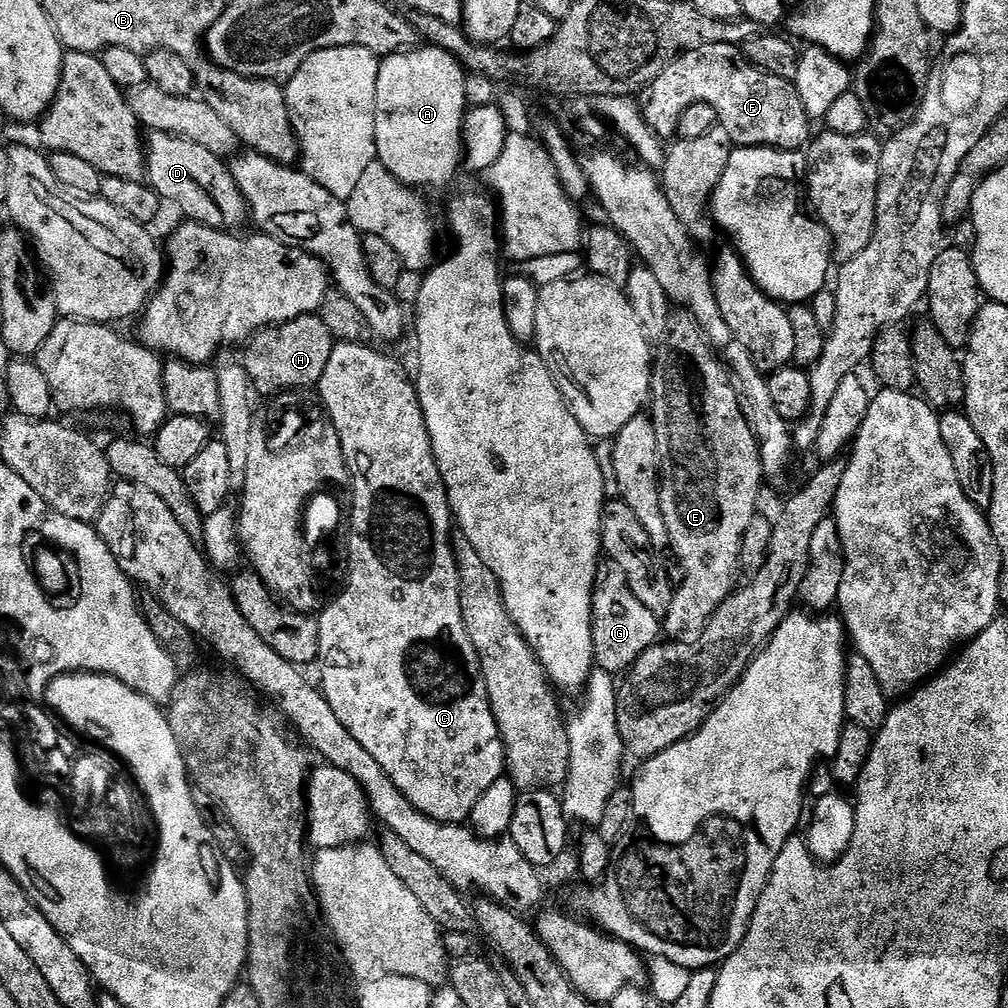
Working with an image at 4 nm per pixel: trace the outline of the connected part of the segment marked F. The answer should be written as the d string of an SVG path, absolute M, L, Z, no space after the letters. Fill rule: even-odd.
M734 44L718 46L702 46L698 50L683 52L673 64L666 66L662 74L646 89L648 97L642 100L644 121L662 138L677 135L680 119L686 106L694 106L694 102L706 102L714 106L719 127L730 130L733 145L742 148L779 148L781 150L800 150L809 143L808 124L810 117L806 114L806 106L802 106L802 98L798 98L795 83L783 80L746 59L743 51Z

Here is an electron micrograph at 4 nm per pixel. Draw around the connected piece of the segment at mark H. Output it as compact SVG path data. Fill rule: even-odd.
M319 314L299 316L284 324L261 328L247 341L242 363L257 393L312 390L320 383L322 373L326 370L326 362L330 362L333 347L330 330Z

